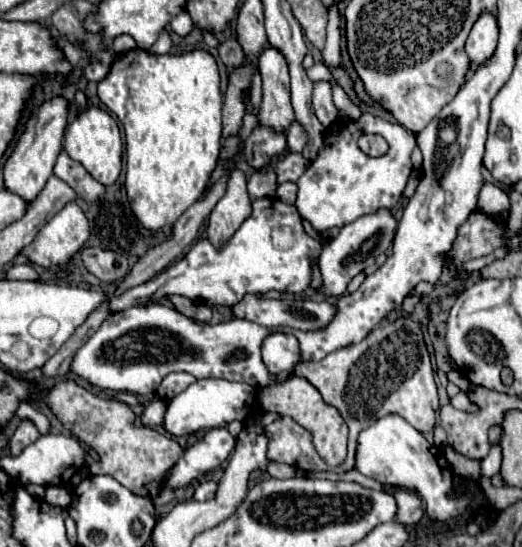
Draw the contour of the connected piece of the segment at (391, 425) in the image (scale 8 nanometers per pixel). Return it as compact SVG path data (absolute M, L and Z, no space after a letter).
M387 415L359 433L355 469L385 485L395 487L397 483L403 489L413 489L417 495L423 497L427 505L427 515L431 519L447 521L469 507L469 497L449 497L449 491L453 487L453 473L439 463L441 457L441 451L437 451L437 447L431 445L415 427L403 421L403 417Z

